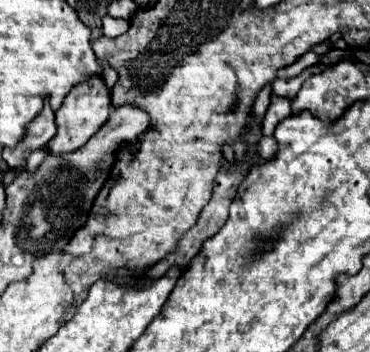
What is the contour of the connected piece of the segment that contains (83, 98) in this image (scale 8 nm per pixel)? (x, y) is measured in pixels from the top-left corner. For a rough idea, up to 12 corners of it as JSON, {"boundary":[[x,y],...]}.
{"boundary":[[75,85],[55,113],[49,155],[83,147],[111,113],[109,89]]}

